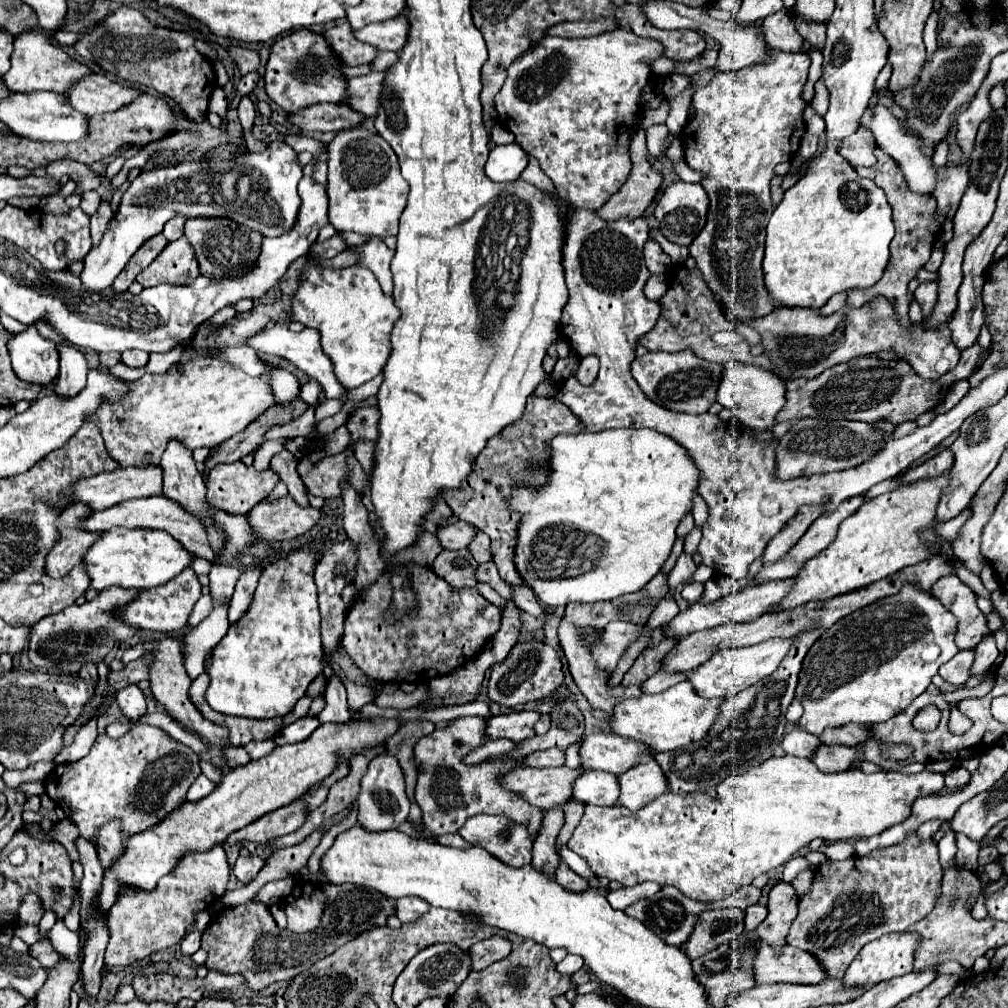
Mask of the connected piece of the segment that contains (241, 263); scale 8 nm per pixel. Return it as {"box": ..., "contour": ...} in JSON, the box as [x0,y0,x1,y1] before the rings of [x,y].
{"box":[183,217,263,279],"contour":[[[197,217],[185,221],[183,235],[191,243],[195,251],[195,259],[199,263],[201,275],[209,279],[235,279],[243,277],[247,271],[251,271],[257,263],[257,257],[261,253],[263,235],[259,231],[253,231],[245,225],[239,225],[227,217]]]}

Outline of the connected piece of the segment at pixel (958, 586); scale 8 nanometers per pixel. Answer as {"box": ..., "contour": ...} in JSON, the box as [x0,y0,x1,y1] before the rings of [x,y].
{"box":[929,575,989,649],"contour":[[[957,575],[939,579],[929,593],[957,617],[957,631],[955,631],[957,647],[973,649],[975,643],[979,643],[979,637],[983,637],[989,631],[985,615],[979,611],[975,603],[977,599],[975,593]]]}

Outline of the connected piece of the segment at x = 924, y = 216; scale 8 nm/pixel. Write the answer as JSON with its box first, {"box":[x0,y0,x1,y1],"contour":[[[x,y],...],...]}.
{"box":[847,149,941,323],"contour":[[[877,149],[875,155],[879,159],[875,167],[859,167],[857,171],[859,171],[859,175],[875,181],[885,191],[885,195],[889,199],[889,205],[893,209],[895,237],[891,241],[891,259],[889,259],[887,271],[883,273],[883,279],[879,279],[879,283],[875,283],[875,287],[847,291],[847,305],[861,307],[863,303],[871,301],[873,297],[883,295],[893,303],[895,311],[899,313],[899,319],[903,319],[903,323],[909,323],[907,307],[909,307],[909,301],[913,299],[913,295],[909,293],[907,285],[915,277],[915,273],[927,263],[927,259],[931,255],[931,249],[933,249],[933,245],[935,245],[935,241],[939,239],[939,233],[941,233],[941,225],[935,219],[937,201],[935,201],[933,195],[921,195],[921,193],[911,191],[905,177],[903,177],[903,173],[901,173],[901,169],[899,169],[899,165],[883,149]]]}

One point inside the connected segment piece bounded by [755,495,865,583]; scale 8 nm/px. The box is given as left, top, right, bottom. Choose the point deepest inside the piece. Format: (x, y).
(823, 530)

